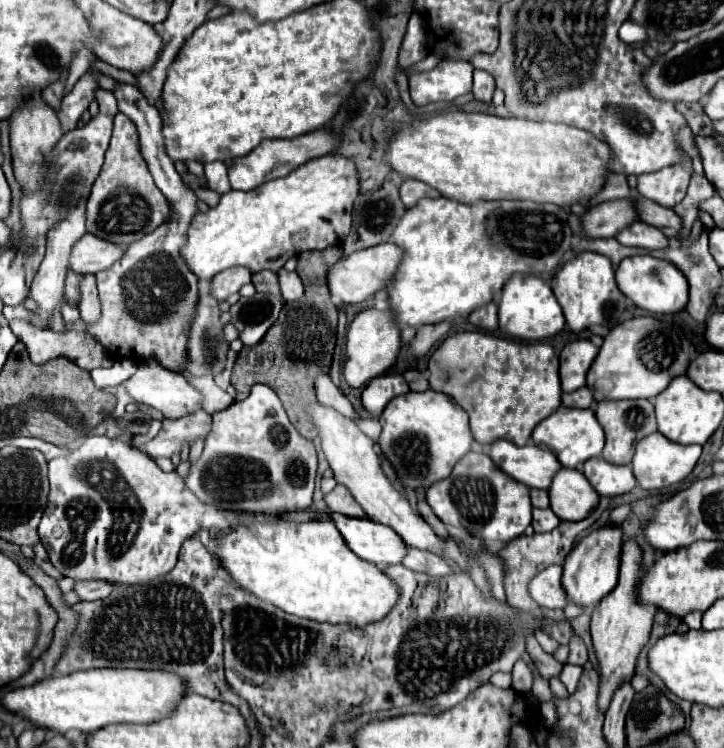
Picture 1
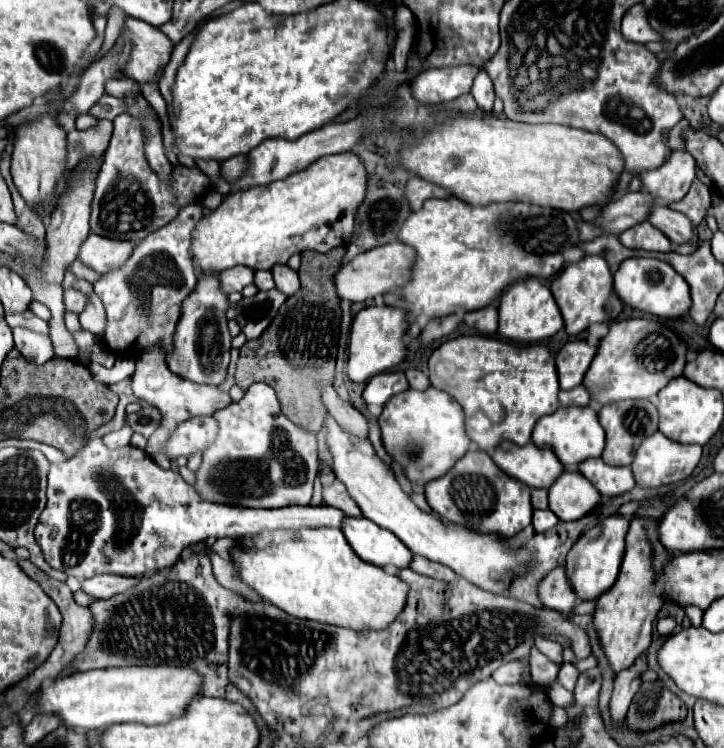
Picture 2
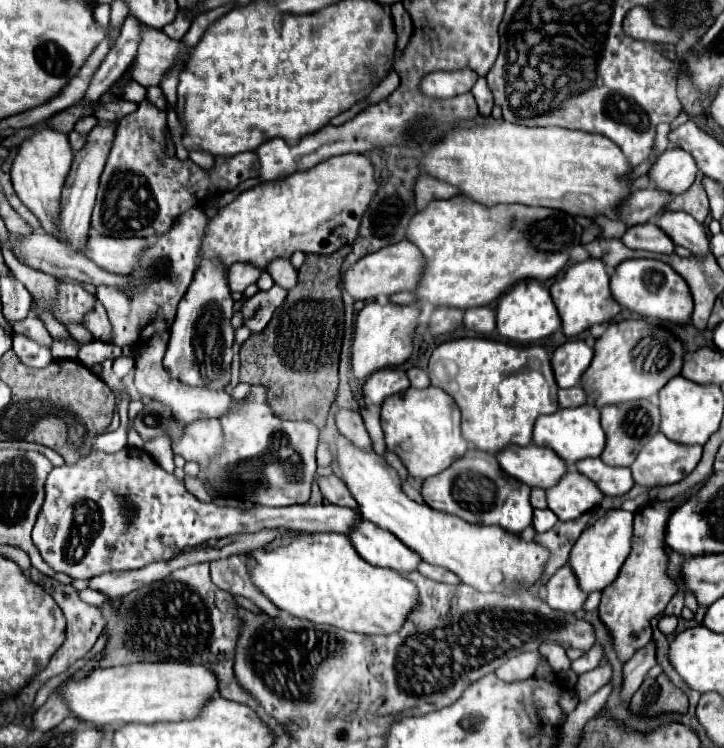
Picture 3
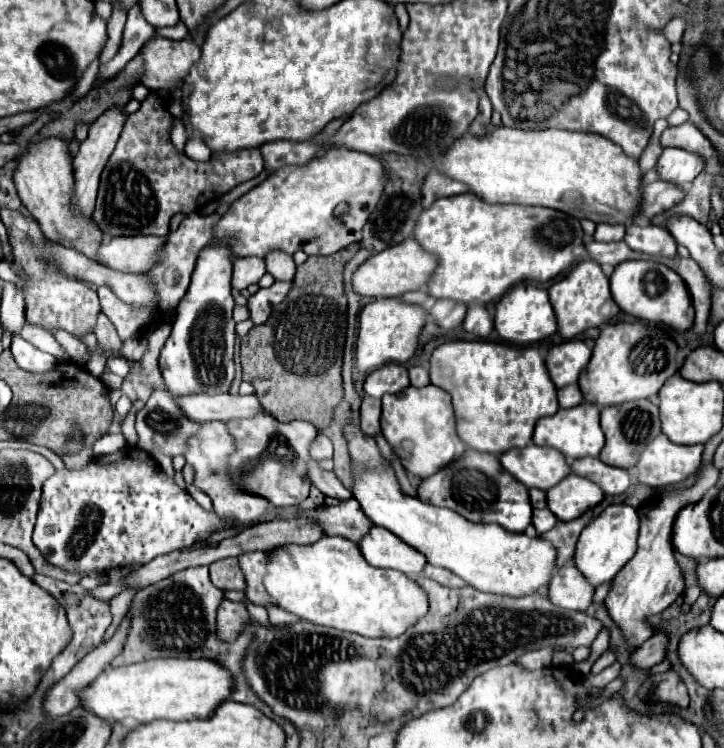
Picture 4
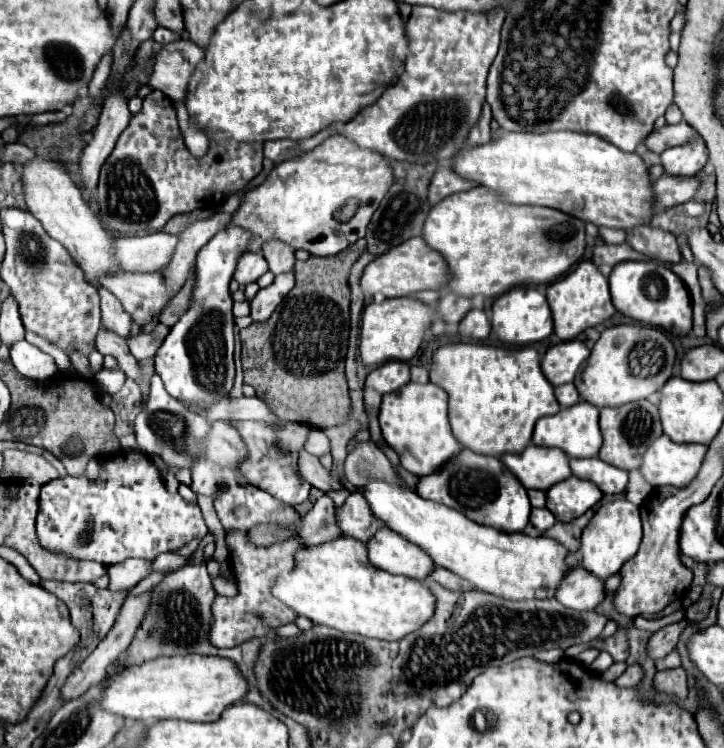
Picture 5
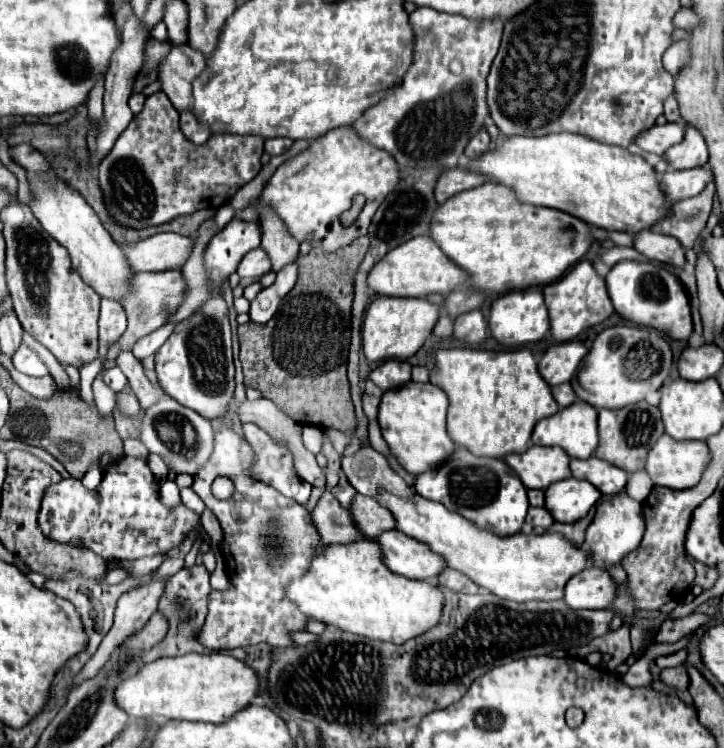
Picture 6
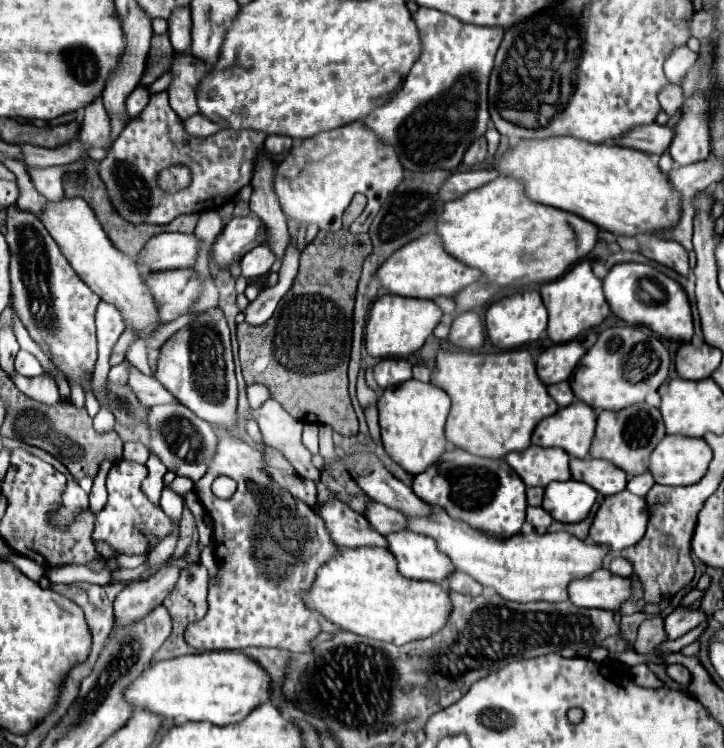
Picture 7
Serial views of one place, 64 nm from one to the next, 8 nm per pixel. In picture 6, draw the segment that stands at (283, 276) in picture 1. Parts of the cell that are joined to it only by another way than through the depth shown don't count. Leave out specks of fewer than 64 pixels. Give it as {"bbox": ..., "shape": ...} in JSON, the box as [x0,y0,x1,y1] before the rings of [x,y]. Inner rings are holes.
{"bbox":[260,204,300,272],"shape":[[[260,204],[260,224],[262,224],[262,248],[272,260],[272,270],[278,272],[282,266],[298,258],[300,244],[288,234],[284,222],[276,216],[272,208]]]}

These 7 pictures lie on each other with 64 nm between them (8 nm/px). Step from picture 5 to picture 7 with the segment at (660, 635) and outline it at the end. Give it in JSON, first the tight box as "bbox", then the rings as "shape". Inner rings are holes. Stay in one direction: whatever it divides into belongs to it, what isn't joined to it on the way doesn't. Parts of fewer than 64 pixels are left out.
{"bbox":[664,606,706,640],"shape":[[[678,606],[672,614],[668,614],[668,618],[664,622],[664,628],[666,628],[668,638],[674,640],[674,638],[684,636],[688,630],[696,628],[702,620],[706,620],[706,614],[700,608],[692,610],[688,606]]]}

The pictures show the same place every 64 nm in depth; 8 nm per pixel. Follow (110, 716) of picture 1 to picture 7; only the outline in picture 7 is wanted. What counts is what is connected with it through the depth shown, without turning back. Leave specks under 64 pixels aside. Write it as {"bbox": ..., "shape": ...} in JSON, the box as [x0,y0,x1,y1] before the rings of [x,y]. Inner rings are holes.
{"bbox":[124,650,270,726],"shape":[[[218,650],[150,664],[124,694],[134,710],[148,708],[164,718],[206,720],[226,726],[244,720],[256,706],[270,700],[270,686],[268,672],[256,660],[238,650]]]}

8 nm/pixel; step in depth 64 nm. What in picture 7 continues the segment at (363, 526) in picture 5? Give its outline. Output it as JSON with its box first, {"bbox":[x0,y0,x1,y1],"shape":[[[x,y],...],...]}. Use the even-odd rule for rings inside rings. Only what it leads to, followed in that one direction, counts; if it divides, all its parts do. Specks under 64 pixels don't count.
{"bbox":[364,504,408,534],"shape":[[[368,504],[364,516],[368,518],[368,522],[372,524],[372,528],[376,528],[380,534],[392,534],[392,532],[400,532],[406,530],[408,526],[408,518],[402,512],[396,512],[384,504]]]}

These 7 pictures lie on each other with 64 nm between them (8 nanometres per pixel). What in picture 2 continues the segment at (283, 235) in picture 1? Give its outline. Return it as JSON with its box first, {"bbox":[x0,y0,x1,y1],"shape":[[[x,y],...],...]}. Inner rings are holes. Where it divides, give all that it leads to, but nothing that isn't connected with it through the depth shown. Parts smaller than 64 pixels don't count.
{"bbox":[192,152,368,272],"shape":[[[344,152],[324,156],[286,180],[236,190],[196,226],[192,240],[196,268],[200,272],[222,272],[242,264],[252,270],[272,270],[274,264],[286,264],[296,252],[330,252],[346,246],[354,232],[356,212],[366,198],[366,188],[368,172],[362,160],[352,152]]]}

